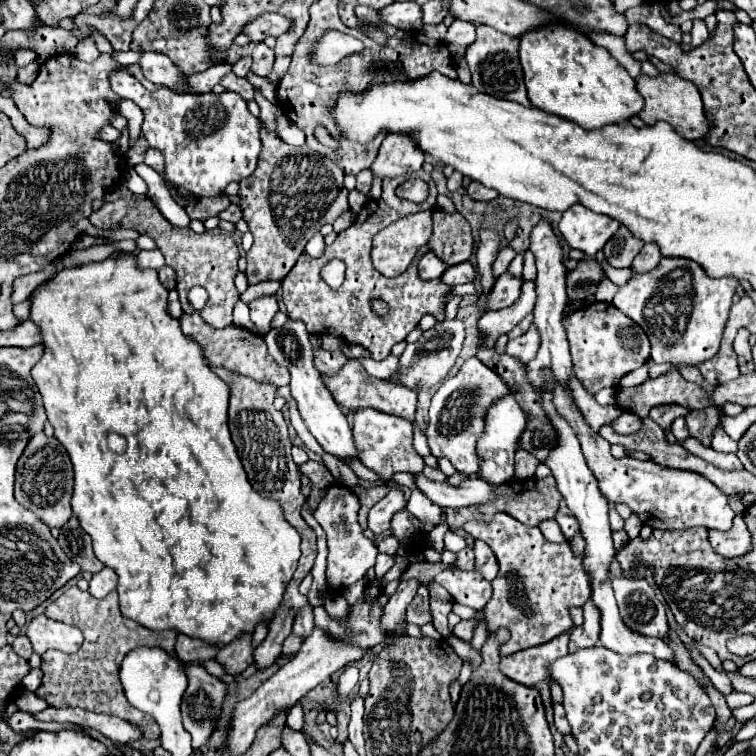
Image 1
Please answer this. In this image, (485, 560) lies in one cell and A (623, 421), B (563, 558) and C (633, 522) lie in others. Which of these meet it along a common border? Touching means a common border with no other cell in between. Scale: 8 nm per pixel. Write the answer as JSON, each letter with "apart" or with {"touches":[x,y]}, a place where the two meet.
{"A":"apart","B":{"touches":[494,556]},"C":"apart"}

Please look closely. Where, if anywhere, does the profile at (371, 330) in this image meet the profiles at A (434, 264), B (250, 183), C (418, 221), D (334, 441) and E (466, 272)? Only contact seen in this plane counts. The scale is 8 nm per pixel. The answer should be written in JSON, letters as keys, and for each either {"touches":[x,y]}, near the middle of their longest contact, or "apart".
{"A":{"touches":[418,271]},"B":{"touches":[293,266]},"C":{"touches":[384,228]},"D":{"touches":[304,324]},"E":{"touches":[444,283]}}

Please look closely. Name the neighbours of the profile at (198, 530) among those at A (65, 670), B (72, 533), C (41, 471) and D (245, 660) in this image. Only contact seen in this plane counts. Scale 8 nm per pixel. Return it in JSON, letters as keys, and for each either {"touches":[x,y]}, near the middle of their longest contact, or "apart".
{"A":{"touches":[139,622]},"B":{"touches":[90,538]},"C":{"touches":[72,468]},"D":{"touches":[237,636]}}

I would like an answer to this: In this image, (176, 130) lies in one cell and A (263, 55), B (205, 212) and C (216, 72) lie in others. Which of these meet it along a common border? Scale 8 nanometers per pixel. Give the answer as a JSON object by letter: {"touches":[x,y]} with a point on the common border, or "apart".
{"A":"apart","B":{"touches":[206,197]},"C":{"touches":[196,92]}}

